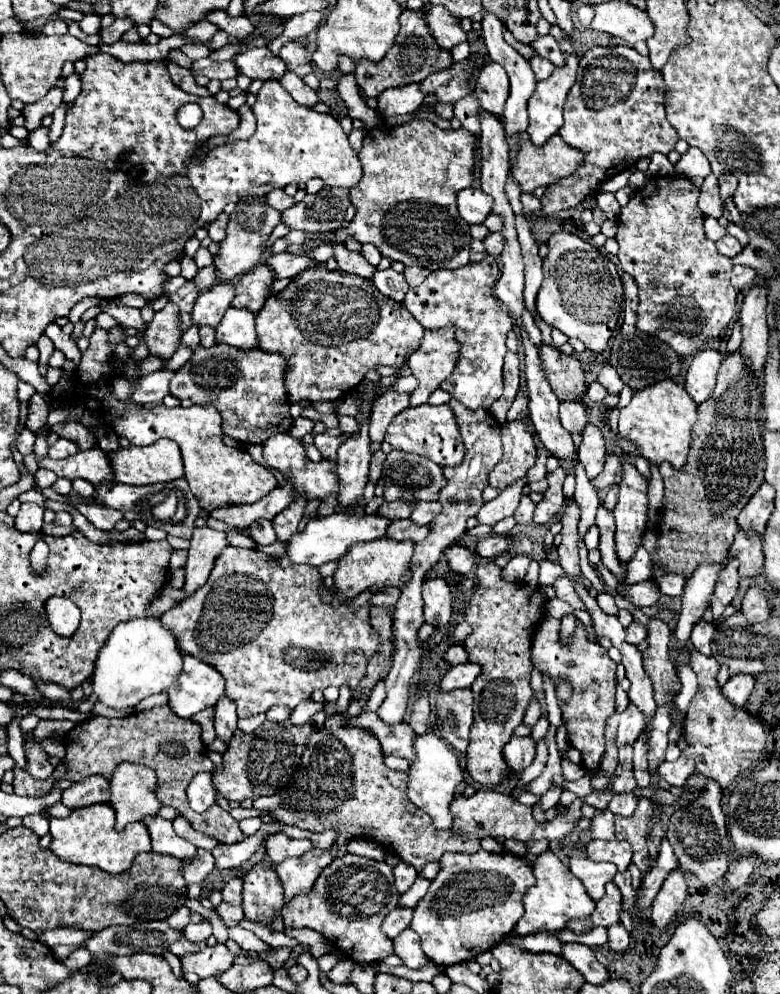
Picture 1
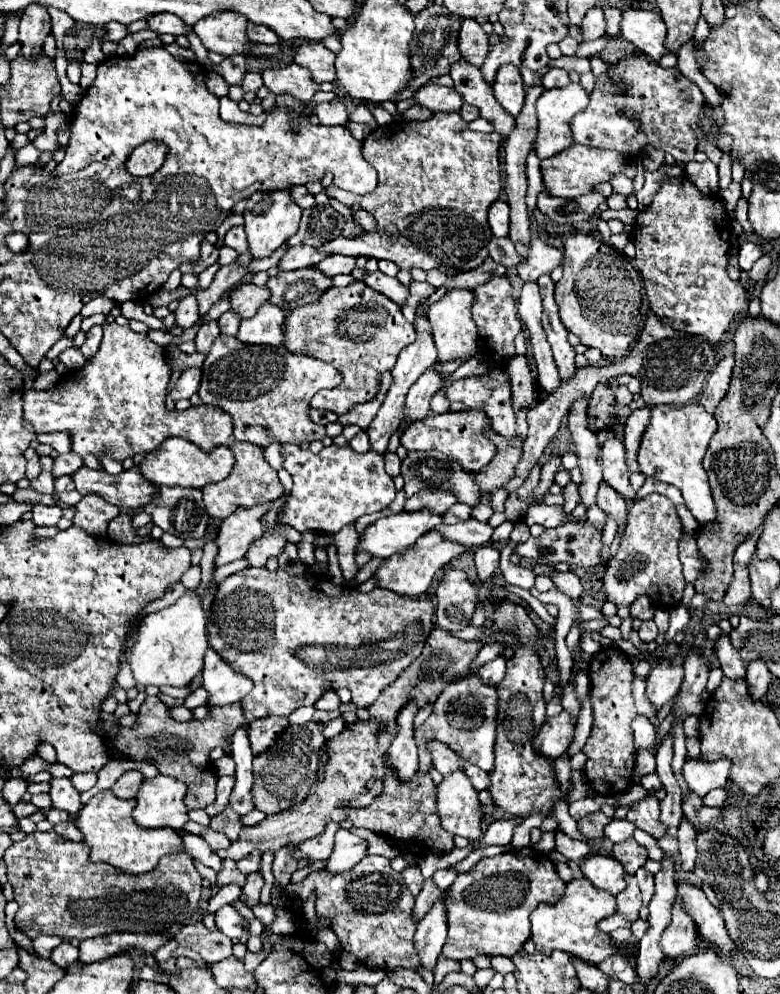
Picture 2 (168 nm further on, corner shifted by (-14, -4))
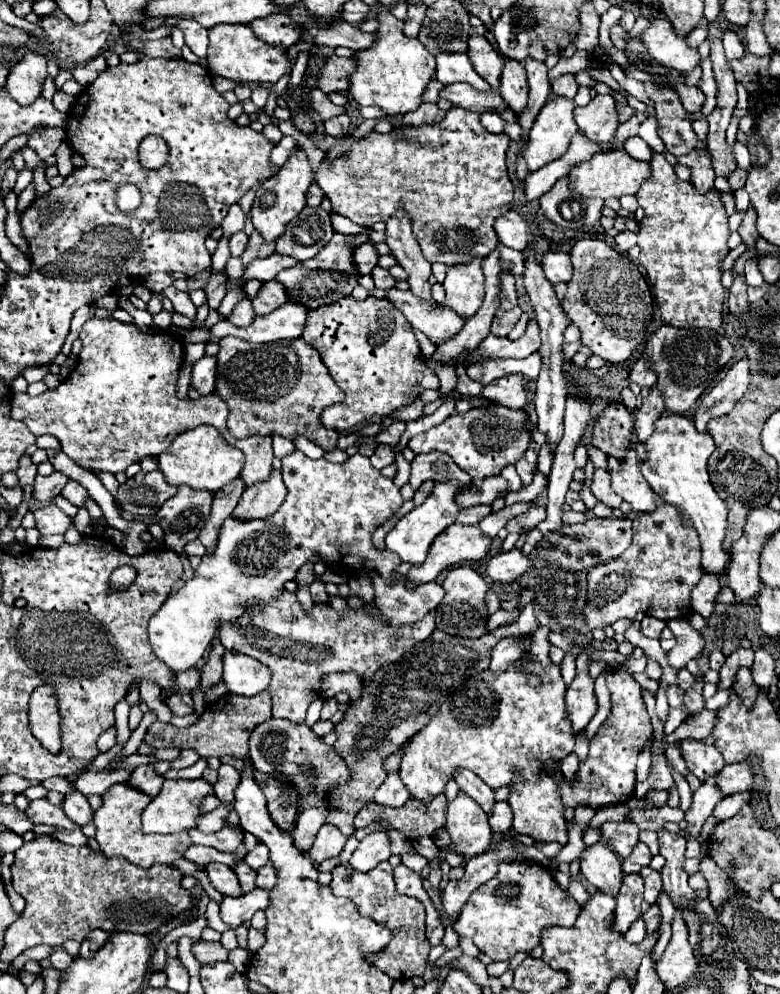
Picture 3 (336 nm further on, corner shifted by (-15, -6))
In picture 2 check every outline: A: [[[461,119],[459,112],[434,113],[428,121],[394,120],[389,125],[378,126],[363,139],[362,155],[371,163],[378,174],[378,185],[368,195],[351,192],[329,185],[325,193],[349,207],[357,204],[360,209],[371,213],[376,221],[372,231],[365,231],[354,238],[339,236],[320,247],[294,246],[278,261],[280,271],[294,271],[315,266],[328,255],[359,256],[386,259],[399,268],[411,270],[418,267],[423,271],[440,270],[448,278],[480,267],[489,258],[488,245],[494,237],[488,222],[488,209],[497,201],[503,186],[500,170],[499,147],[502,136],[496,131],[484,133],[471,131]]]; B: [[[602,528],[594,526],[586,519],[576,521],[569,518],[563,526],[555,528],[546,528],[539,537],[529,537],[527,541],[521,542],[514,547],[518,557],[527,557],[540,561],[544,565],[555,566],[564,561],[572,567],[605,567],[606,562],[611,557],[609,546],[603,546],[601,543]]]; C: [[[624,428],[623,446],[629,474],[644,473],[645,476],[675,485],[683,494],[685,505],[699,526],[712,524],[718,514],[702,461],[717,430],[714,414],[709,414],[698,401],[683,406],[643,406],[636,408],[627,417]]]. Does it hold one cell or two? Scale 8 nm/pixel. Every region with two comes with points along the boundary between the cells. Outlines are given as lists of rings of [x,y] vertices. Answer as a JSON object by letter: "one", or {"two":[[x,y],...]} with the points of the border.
{"A":"one","B":"one","C":{"two":[[650,408],[648,423],[642,432],[636,453],[636,461],[642,472]]}}

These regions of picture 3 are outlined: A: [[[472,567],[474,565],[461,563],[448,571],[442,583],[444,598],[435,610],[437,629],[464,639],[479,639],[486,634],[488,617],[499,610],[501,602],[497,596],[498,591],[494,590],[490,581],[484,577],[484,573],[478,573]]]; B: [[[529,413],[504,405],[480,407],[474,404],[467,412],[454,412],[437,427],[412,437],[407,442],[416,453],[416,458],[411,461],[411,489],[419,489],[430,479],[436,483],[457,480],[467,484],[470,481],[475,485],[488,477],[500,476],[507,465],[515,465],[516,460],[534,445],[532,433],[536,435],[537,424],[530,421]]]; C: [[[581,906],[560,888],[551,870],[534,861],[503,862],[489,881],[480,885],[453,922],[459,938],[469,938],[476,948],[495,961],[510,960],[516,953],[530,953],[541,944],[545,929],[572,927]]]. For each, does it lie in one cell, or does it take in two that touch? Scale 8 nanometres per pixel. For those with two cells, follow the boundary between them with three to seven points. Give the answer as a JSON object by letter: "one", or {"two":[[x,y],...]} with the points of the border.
{"A":{"two":[[491,586],[485,593],[485,610],[489,614]]},"B":{"two":[[416,455],[432,450],[446,453],[468,475],[470,480]]},"C":"one"}

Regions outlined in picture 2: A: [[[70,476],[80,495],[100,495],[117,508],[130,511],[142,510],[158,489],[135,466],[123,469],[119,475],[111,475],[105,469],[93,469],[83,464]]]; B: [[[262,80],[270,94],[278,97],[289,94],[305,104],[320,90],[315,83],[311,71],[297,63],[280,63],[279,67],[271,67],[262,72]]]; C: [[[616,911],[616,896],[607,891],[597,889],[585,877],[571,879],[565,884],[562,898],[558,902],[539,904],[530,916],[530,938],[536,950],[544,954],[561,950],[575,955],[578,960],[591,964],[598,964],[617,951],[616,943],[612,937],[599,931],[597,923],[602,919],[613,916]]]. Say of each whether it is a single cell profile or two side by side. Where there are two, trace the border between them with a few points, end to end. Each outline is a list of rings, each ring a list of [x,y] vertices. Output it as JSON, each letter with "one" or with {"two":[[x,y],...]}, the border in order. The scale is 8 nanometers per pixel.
{"A":"one","B":"one","C":"one"}

